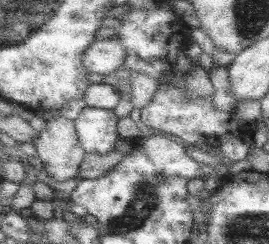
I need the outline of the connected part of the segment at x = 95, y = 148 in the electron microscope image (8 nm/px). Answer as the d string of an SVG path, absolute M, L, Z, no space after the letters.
M84 108L74 120L82 150L86 154L107 154L115 149L118 120L113 109Z

